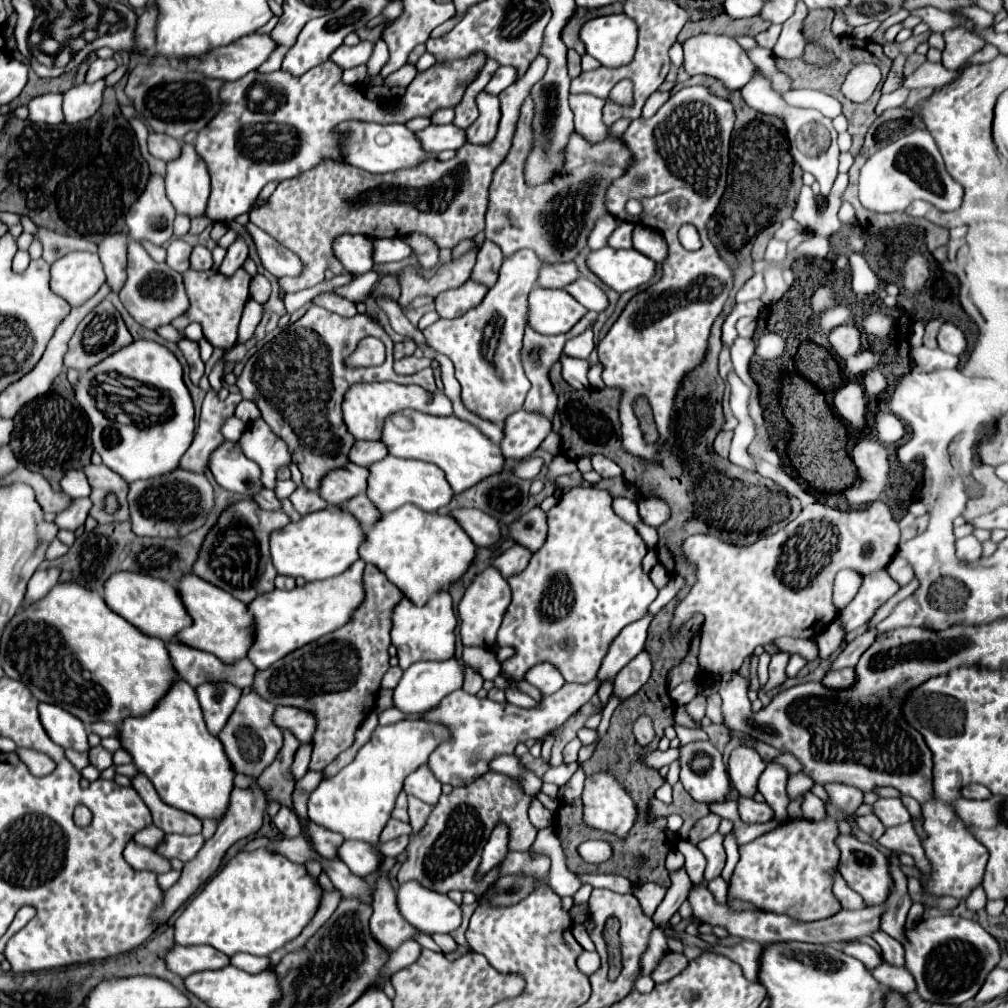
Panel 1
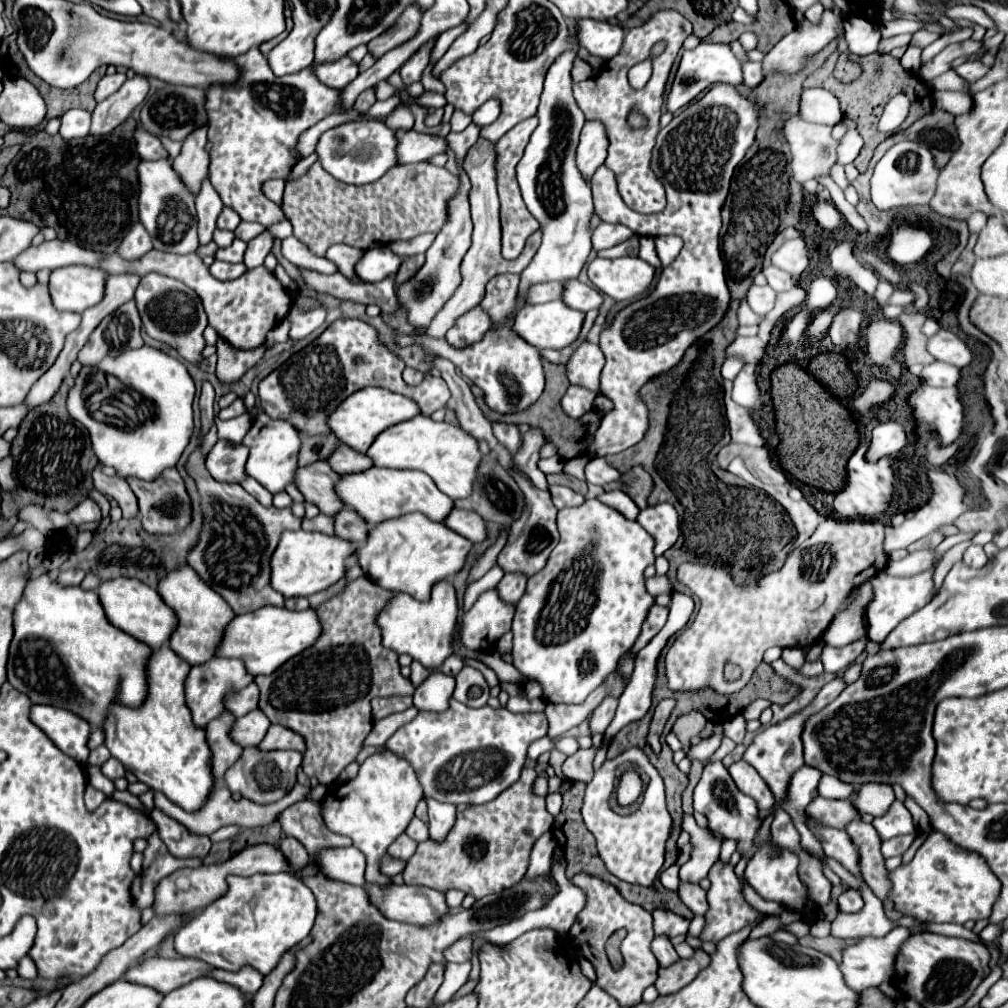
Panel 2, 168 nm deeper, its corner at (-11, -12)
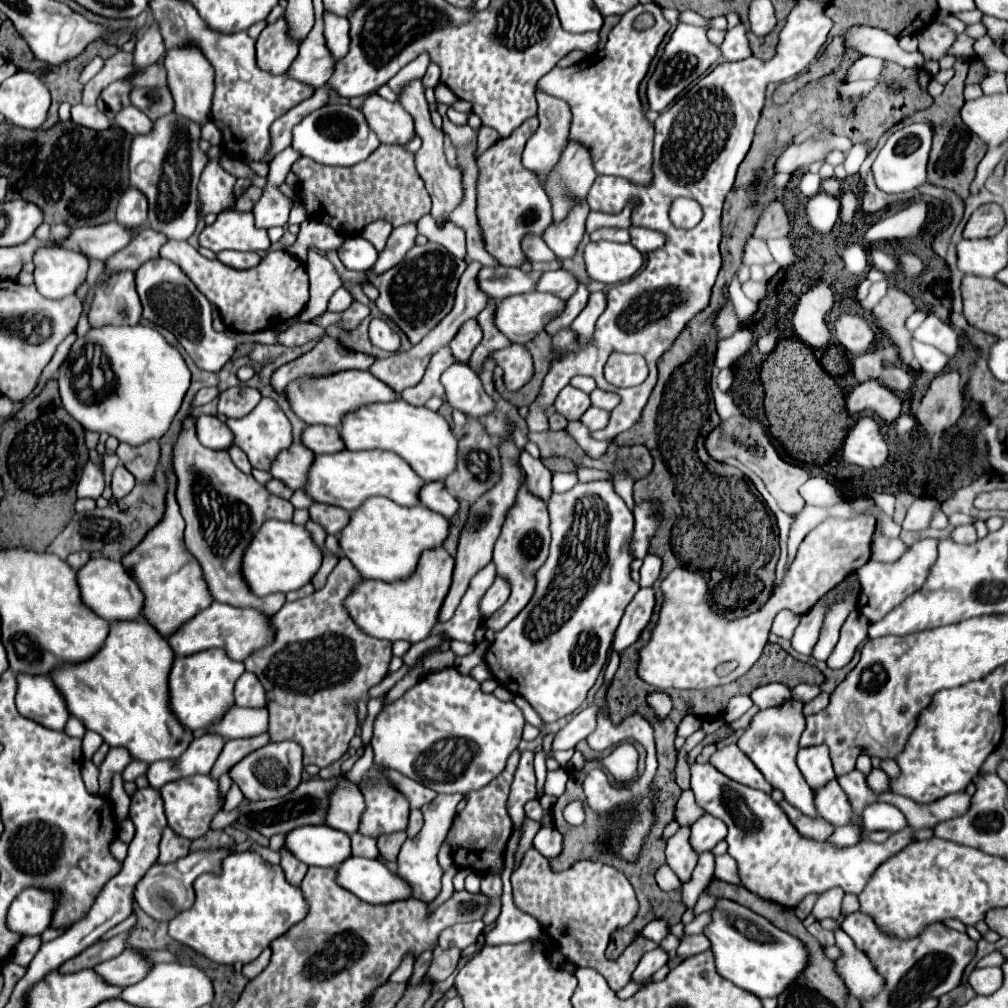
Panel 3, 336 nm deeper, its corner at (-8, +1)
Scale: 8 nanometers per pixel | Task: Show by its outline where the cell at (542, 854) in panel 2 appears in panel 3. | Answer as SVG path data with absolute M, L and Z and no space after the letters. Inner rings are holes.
M528 850L520 868L512 872L512 896L514 904L534 916L542 930L558 944L560 954L576 968L594 968L600 972L612 990L620 990L630 982L630 976L640 962L640 956L656 948L658 944L636 938L618 960L608 960L604 950L612 932L618 926L626 926L638 912L636 894L626 876L600 862L576 862L574 868L564 872L552 872L548 860L538 850Z

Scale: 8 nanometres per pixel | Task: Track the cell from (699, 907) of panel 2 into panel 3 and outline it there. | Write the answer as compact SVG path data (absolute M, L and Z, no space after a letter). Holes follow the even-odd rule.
M680 826L680 830L666 842L666 862L674 874L686 882L692 876L696 860L698 854L694 854L690 846L690 826Z

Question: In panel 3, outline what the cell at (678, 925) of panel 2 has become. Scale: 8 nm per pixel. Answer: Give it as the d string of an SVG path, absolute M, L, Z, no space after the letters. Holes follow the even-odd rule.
M652 920L652 922L648 922L648 924L642 928L642 932L640 932L640 936L648 938L648 940L652 940L652 942L656 942L656 944L658 944L666 934L668 934L668 924L666 924L664 920Z

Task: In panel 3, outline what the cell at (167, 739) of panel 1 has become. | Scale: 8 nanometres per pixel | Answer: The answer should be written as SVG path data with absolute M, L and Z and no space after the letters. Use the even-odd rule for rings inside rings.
M120 620L120 624L112 624L112 626L110 626L108 638L106 638L104 646L100 648L100 652L98 652L96 656L92 656L92 658L88 658L88 660L84 660L84 662L80 662L80 664L64 664L64 668L58 668L56 672L52 672L50 678L52 678L52 682L56 682L56 688L60 688L60 694L64 696L64 702L68 704L70 716L76 716L88 730L98 732L108 746L128 748L130 754L132 754L136 760L144 760L144 762L152 764L152 762L156 762L156 760L168 760L168 758L170 758L170 760L176 760L176 758L188 748L188 744L192 742L192 732L186 730L186 728L174 718L174 714L170 712L170 704L168 704L168 674L170 674L172 662L174 662L174 652L172 652L172 648L168 646L168 642L166 642L148 622L144 622L144 620Z

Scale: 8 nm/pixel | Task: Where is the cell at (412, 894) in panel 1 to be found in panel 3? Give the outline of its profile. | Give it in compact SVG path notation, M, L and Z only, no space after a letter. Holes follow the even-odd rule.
M348 858L336 866L336 882L364 902L388 904L412 896L408 884L392 874L380 860Z

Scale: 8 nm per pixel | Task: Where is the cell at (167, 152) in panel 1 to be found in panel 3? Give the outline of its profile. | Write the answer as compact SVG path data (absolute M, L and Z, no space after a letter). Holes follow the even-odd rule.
M126 106L120 110L114 116L114 124L132 136L152 130L152 120L148 120L148 116L144 116L144 112L140 112L136 106Z

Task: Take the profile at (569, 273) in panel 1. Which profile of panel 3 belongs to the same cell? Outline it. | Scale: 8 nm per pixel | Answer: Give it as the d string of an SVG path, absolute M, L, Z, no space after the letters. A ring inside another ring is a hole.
M482 266L478 272L478 288L494 300L502 300L514 294L532 292L542 272L530 270L522 272L520 268L506 268L506 266Z

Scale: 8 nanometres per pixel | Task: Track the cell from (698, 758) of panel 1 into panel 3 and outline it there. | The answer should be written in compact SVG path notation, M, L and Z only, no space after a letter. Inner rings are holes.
M710 762L692 766L690 788L696 794L696 802L728 826L728 854L738 864L742 886L782 908L796 908L808 894L820 896L830 888L842 888L846 894L860 894L878 866L914 842L912 828L894 832L886 842L876 844L872 840L860 840L852 848L836 848L828 842L808 840L796 832L784 810L766 792L736 784Z

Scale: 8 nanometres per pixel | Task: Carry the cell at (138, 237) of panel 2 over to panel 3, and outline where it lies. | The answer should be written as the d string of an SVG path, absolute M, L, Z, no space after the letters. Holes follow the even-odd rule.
M128 188L124 196L120 198L116 220L126 228L142 228L146 224L146 212L148 212L148 200L144 200L144 194L138 188Z

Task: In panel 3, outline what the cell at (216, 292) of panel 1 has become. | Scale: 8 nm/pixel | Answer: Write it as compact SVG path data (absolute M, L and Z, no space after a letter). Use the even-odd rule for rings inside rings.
M166 242L160 250L162 258L176 262L184 274L196 284L196 288L218 306L222 322L234 332L254 332L276 328L292 318L296 318L308 304L308 274L304 262L286 250L270 250L262 262L252 270L232 270L220 260L208 260L200 256L188 242Z

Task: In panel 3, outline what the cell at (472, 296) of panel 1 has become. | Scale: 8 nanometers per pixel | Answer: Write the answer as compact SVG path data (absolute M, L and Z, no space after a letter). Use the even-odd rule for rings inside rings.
M468 320L460 332L456 334L456 338L450 342L450 348L452 348L452 354L454 358L462 364L462 362L468 362L474 348L480 344L482 340L482 330L480 326L476 324L476 320Z

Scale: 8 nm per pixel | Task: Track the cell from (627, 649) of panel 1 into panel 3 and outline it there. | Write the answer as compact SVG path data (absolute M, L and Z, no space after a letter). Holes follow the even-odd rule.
M596 706L584 708L578 712L560 732L554 734L552 750L568 750L574 748L580 740L584 740L596 728Z

